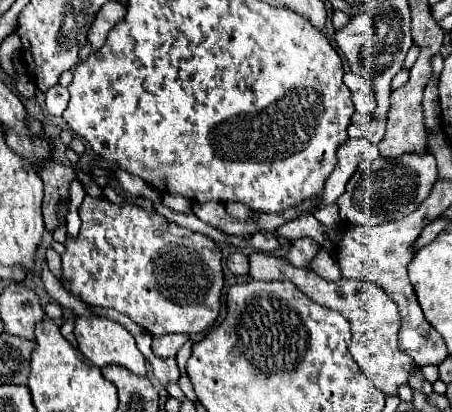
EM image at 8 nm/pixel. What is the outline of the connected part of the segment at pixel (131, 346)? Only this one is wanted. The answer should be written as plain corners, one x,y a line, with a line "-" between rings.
78,317
74,323
74,335
78,341
78,349
98,367
106,365
122,365
130,369
132,373
144,377
146,365
144,365
144,355
138,351
134,337
116,321
104,319
104,317

